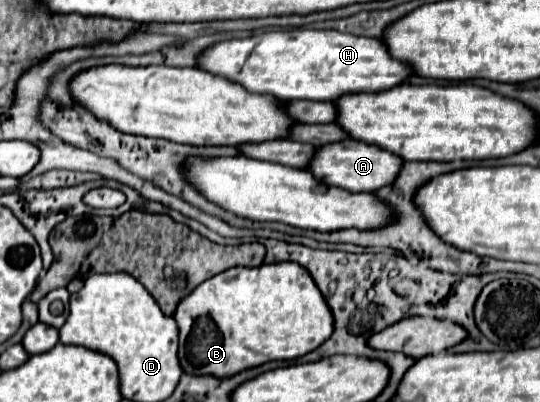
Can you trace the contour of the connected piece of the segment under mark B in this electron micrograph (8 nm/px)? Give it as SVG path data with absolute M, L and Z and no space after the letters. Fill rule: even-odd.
M274 263L260 267L232 267L214 275L198 287L198 311L188 303L180 303L174 321L178 323L178 359L182 371L190 375L214 375L218 379L232 377L244 369L264 365L268 361L298 359L322 345L334 329L332 313L322 293L298 263Z

